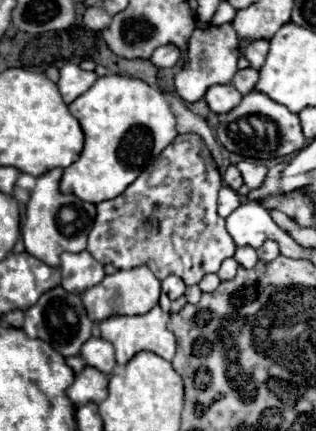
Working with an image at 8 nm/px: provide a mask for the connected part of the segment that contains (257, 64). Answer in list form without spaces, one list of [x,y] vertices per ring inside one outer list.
[[[255,40],[243,50],[243,56],[251,62],[251,68],[259,70],[267,58],[267,52],[269,52],[269,42],[267,40]]]

